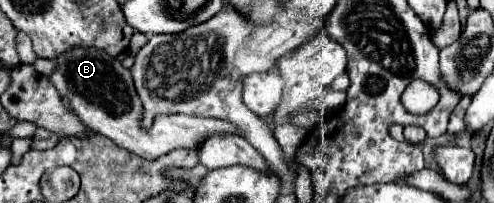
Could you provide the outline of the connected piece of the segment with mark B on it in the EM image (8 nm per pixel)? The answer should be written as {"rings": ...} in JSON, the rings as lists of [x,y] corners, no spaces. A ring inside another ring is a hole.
{"rings":[[[74,47],[66,53],[60,53],[54,57],[54,63],[58,63],[58,69],[50,73],[50,83],[58,89],[62,99],[68,99],[70,109],[78,115],[78,119],[94,133],[106,135],[116,145],[122,145],[124,149],[146,157],[156,159],[176,147],[196,149],[208,135],[214,133],[234,133],[240,131],[222,121],[222,119],[204,119],[204,117],[190,117],[190,115],[162,115],[154,117],[154,123],[150,129],[142,129],[142,101],[134,89],[134,81],[130,75],[130,69],[122,65],[116,57],[102,49],[84,49]]]}

